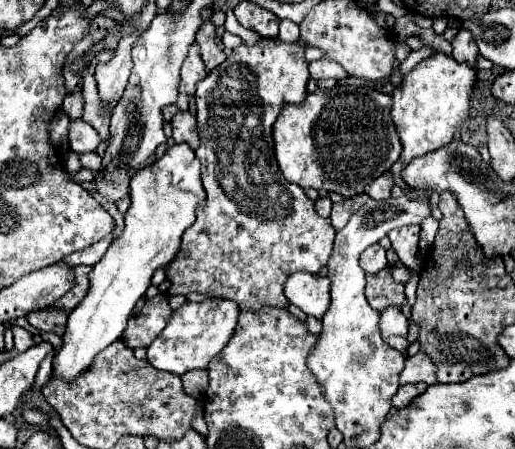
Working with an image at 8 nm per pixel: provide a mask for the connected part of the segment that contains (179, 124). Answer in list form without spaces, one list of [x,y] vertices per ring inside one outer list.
[[[189,111],[177,113],[171,119],[171,127],[173,127],[173,139],[175,139],[175,143],[189,143],[191,149],[199,147],[199,133],[197,133],[195,115],[191,115]]]

